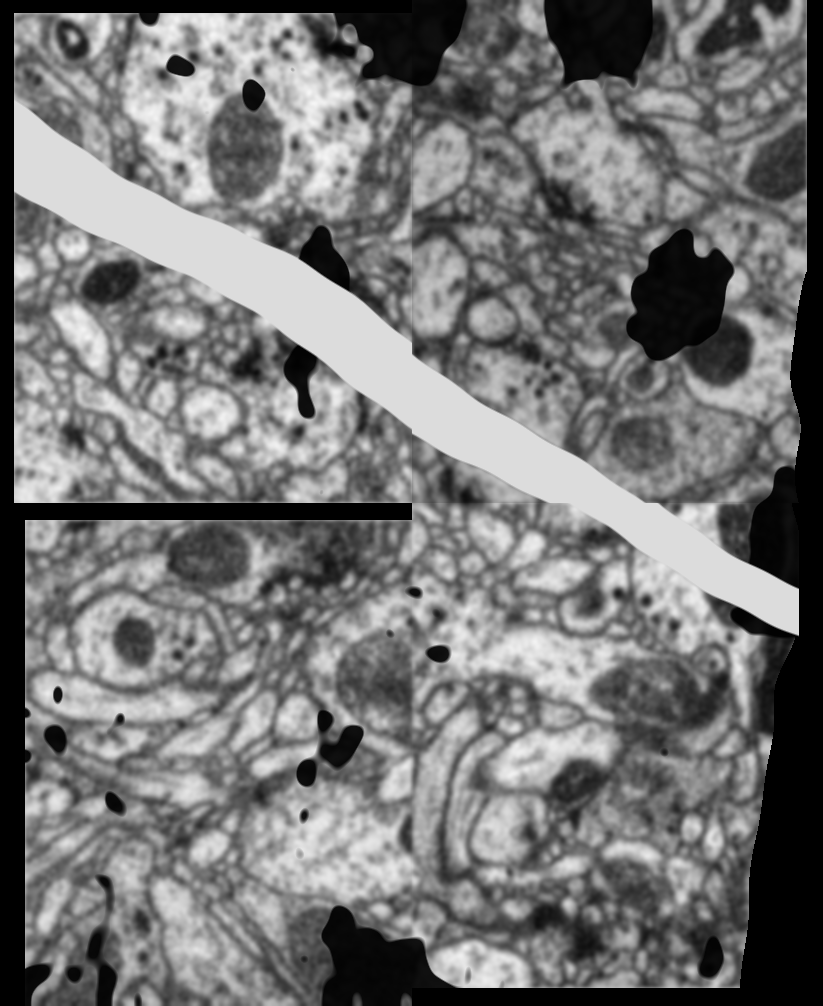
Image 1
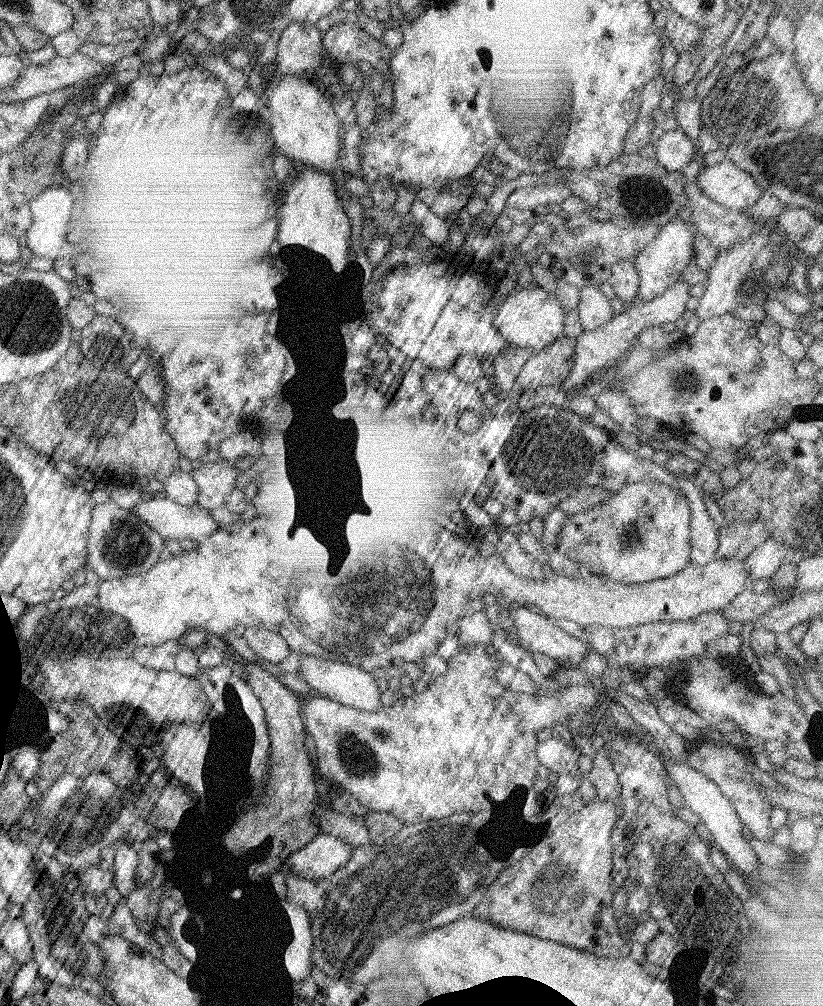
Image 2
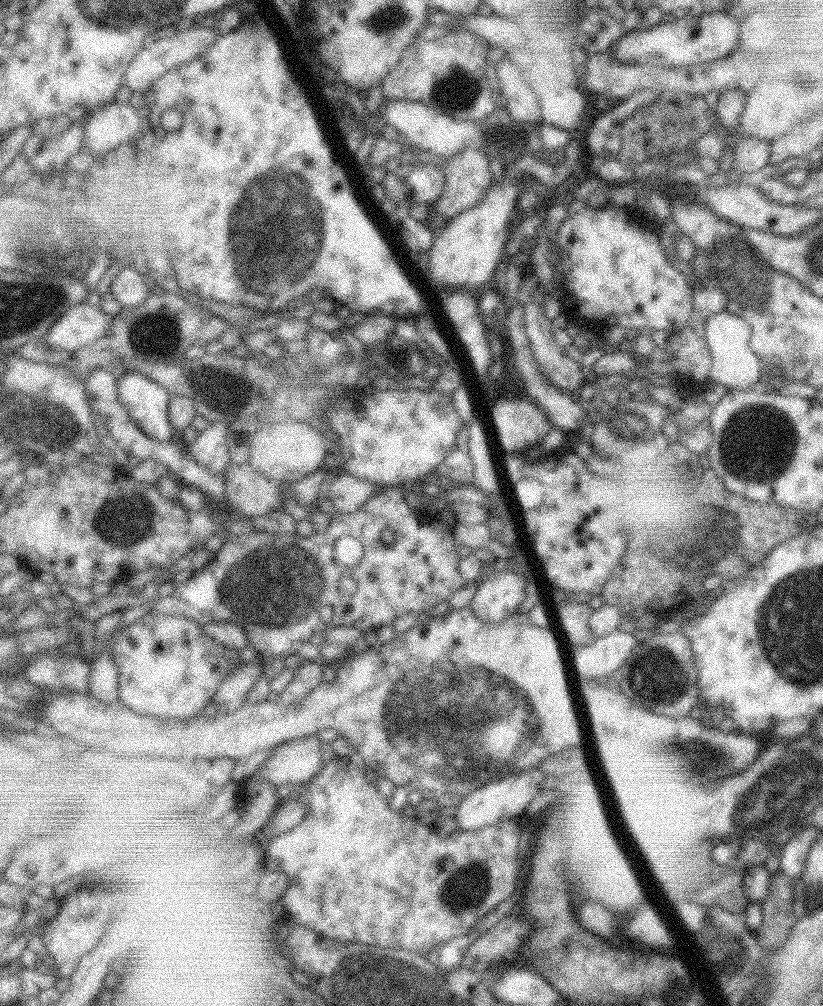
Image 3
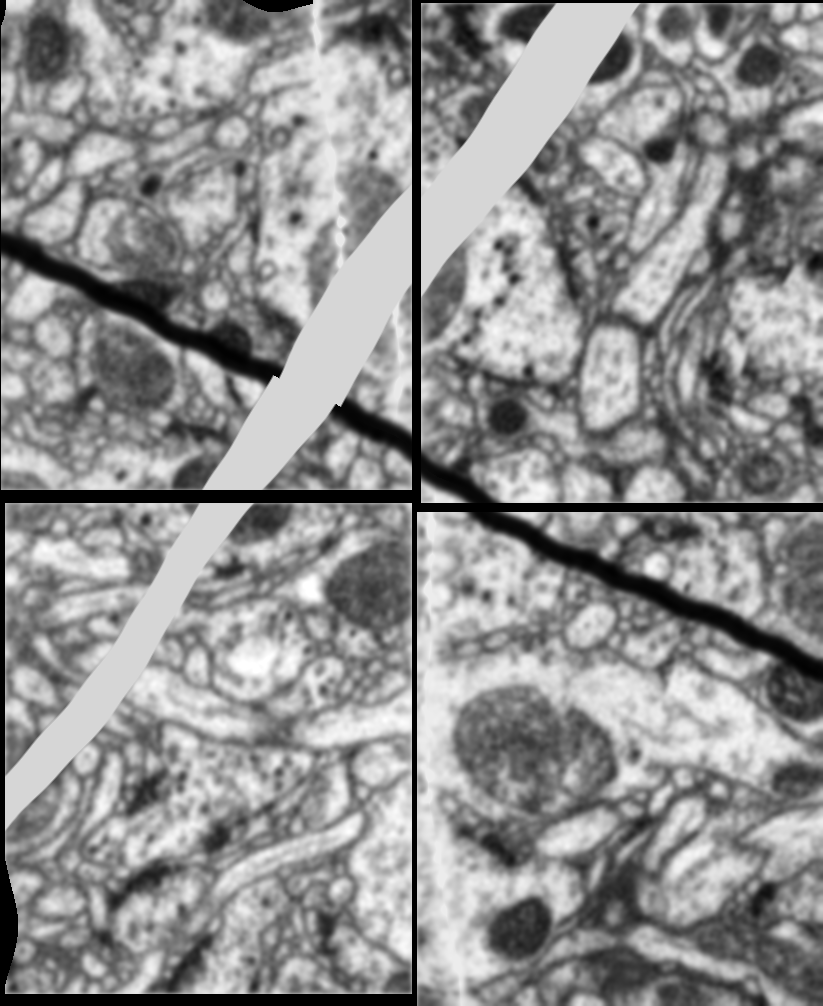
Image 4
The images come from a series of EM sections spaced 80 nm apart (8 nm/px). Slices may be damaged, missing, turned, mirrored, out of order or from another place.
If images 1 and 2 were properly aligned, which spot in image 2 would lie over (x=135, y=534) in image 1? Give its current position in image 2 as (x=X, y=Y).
(x=628, y=436)

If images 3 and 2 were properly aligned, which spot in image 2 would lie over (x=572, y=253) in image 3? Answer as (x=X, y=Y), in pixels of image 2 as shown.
(x=199, y=120)

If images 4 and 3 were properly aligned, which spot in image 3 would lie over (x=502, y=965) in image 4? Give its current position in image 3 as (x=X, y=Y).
(x=447, y=932)

